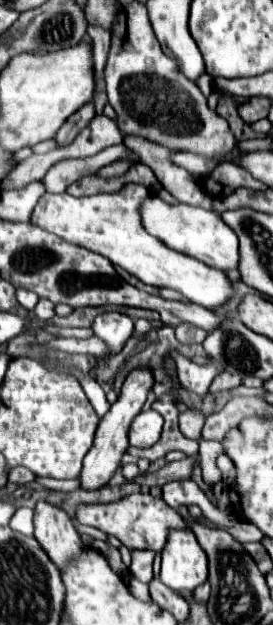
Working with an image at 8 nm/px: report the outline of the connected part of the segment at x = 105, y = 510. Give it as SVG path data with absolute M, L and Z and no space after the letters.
M130 494L108 504L78 504L76 522L94 526L108 536L116 536L130 550L150 548L154 552L160 552L164 548L168 528L186 528L186 522L174 508L166 506L162 498L154 498L150 494Z

